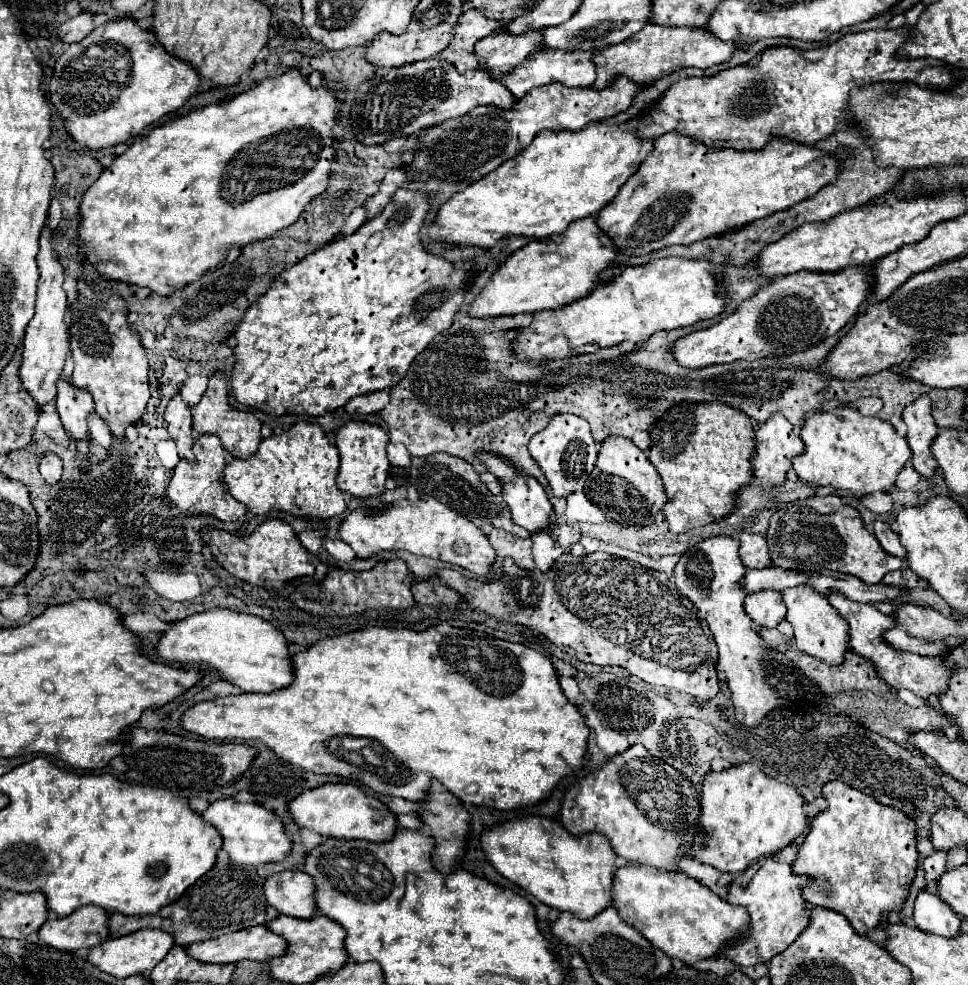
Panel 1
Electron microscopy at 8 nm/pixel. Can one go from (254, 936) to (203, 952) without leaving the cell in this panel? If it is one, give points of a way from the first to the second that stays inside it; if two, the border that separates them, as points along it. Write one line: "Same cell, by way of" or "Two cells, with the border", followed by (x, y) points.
Same cell, by way of (229, 952)

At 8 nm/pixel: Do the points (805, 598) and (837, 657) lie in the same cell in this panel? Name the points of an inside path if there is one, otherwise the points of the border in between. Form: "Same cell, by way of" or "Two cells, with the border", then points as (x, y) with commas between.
Same cell, by way of (832, 650)

